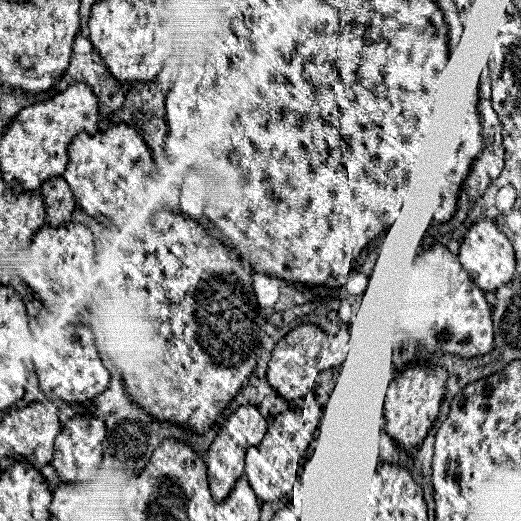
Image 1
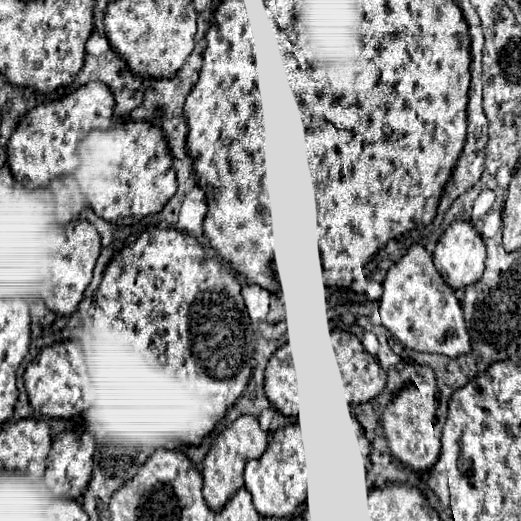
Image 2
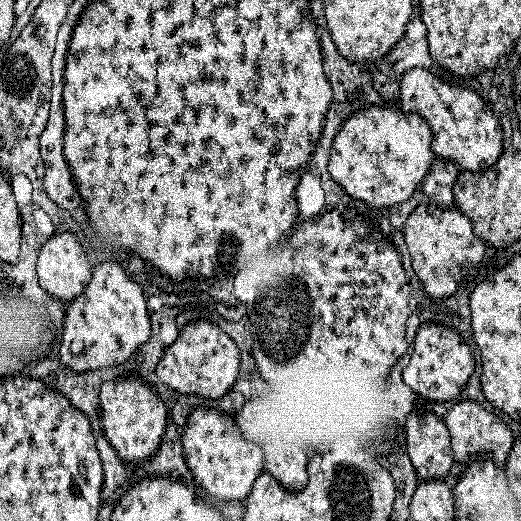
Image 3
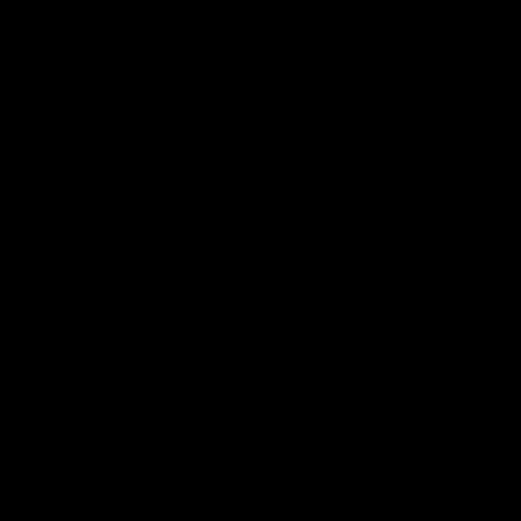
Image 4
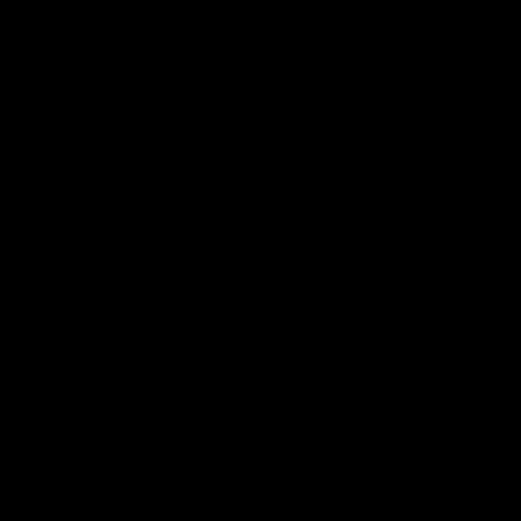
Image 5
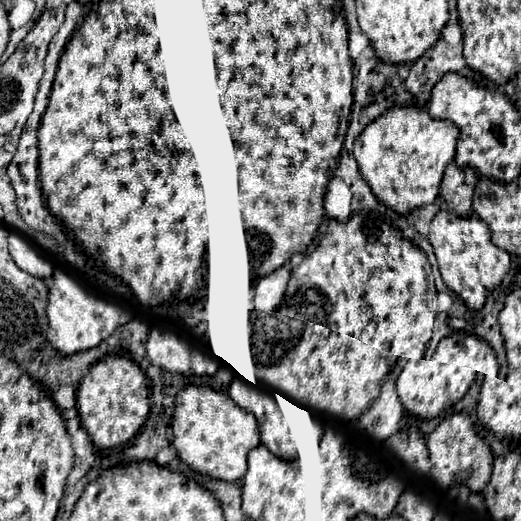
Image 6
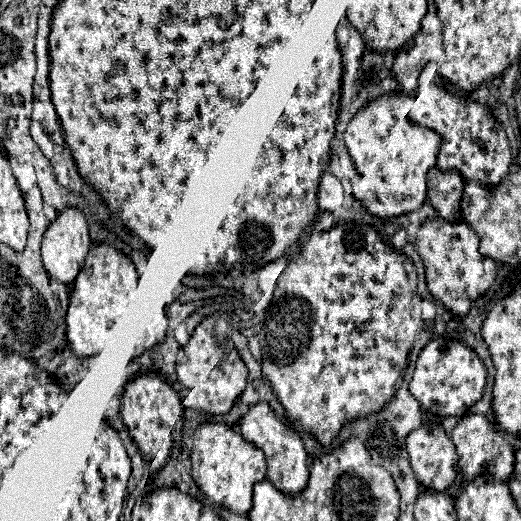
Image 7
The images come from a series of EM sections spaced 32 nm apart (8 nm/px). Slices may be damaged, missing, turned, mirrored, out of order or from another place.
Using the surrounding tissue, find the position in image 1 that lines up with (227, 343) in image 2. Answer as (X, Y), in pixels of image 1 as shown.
(234, 329)

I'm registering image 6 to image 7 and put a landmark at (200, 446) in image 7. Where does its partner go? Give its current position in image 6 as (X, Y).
(183, 413)

